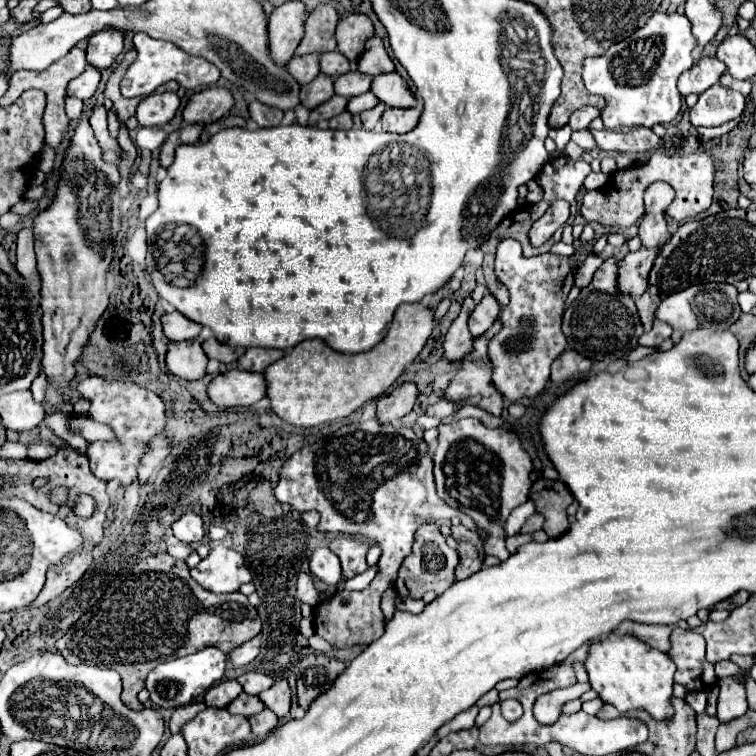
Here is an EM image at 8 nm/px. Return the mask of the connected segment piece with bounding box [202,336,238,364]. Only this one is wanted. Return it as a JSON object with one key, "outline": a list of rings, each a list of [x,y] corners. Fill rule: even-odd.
{"outline":[[[214,336],[208,338],[208,340],[204,340],[202,348],[204,348],[204,352],[206,352],[208,358],[214,358],[214,360],[218,360],[222,364],[230,364],[230,362],[238,360],[238,352],[234,348],[226,346],[226,344],[220,344]]]}

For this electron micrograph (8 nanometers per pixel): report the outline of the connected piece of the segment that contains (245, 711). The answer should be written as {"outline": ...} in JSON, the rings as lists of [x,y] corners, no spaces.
{"outline":[[[242,692],[232,704],[228,704],[228,712],[230,714],[242,714],[242,716],[254,716],[254,714],[258,714],[260,710],[264,708],[264,704],[258,700],[258,696],[250,696],[250,694],[246,694],[246,692]]]}

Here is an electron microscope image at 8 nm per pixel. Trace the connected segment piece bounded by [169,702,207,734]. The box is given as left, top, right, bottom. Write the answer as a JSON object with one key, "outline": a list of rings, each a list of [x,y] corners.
{"outline":[[[192,702],[186,706],[176,708],[169,722],[169,729],[172,734],[179,733],[182,726],[188,721],[194,719],[198,713],[203,711],[207,706],[204,702]]]}

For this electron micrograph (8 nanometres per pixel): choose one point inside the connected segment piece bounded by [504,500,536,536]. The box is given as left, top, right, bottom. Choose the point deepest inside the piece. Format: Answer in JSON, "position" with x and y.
{"position":[519,515]}

